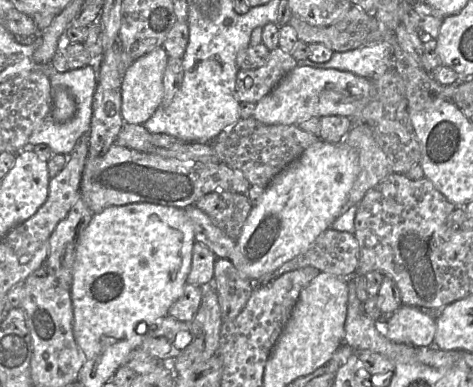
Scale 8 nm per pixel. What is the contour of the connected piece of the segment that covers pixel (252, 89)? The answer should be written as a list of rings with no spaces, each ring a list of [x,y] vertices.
[[[280,47],[270,51],[266,64],[254,70],[239,70],[236,76],[236,97],[240,102],[257,103],[297,66],[292,54]]]

